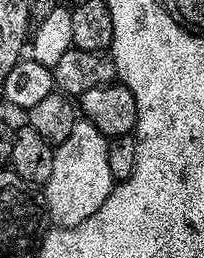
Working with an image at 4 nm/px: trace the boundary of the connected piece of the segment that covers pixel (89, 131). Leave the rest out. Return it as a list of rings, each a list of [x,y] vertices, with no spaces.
[[[80,122],[74,134],[56,148],[54,174],[50,174],[50,182],[46,186],[46,212],[55,227],[82,226],[82,222],[86,222],[86,218],[94,218],[110,198],[114,181],[110,174],[108,142],[109,137],[103,136],[93,124]]]

